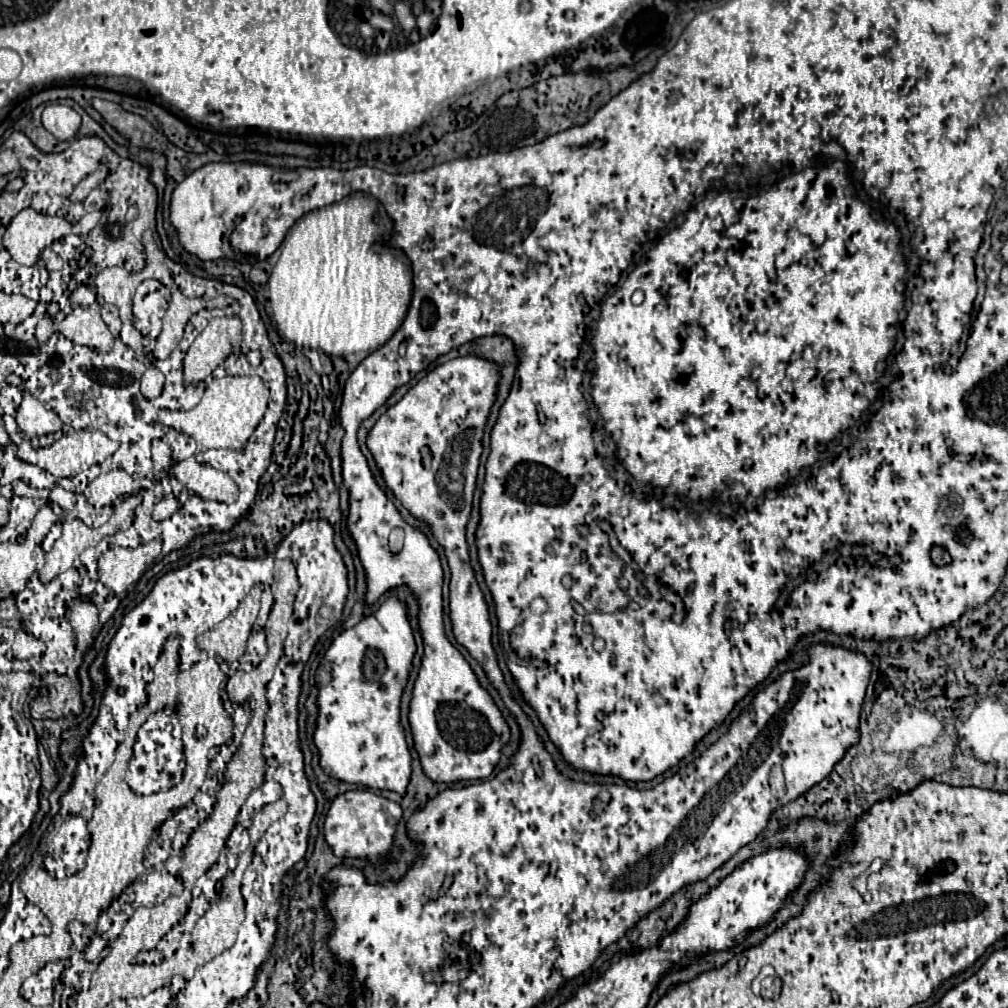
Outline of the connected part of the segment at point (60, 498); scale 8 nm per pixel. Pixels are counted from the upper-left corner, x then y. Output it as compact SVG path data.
M61 486L51 488L47 498L51 500L51 502L59 505L64 511L72 510L76 503L75 493L67 491Z

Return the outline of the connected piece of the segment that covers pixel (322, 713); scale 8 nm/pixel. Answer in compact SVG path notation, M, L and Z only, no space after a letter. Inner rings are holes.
M390 595L378 611L374 611L372 615L364 617L356 627L352 627L350 631L346 629L344 633L340 633L332 645L328 647L324 659L320 661L318 665L318 671L316 671L316 683L318 683L318 723L316 723L316 733L314 733L314 741L316 741L316 747L320 751L320 765L322 769L330 775L334 775L336 779L340 781L346 781L346 783L354 783L354 785L364 785L364 787L370 787L370 789L386 789L386 791L396 791L396 793L404 793L410 779L412 779L412 755L410 755L410 749L408 749L408 743L406 743L406 735L404 735L404 727L400 723L400 697L404 693L404 687L406 687L406 681L410 677L410 671L412 671L412 659L416 655L416 641L414 641L414 629L410 625L410 619L408 619L408 605L404 601L400 601L396 595Z

